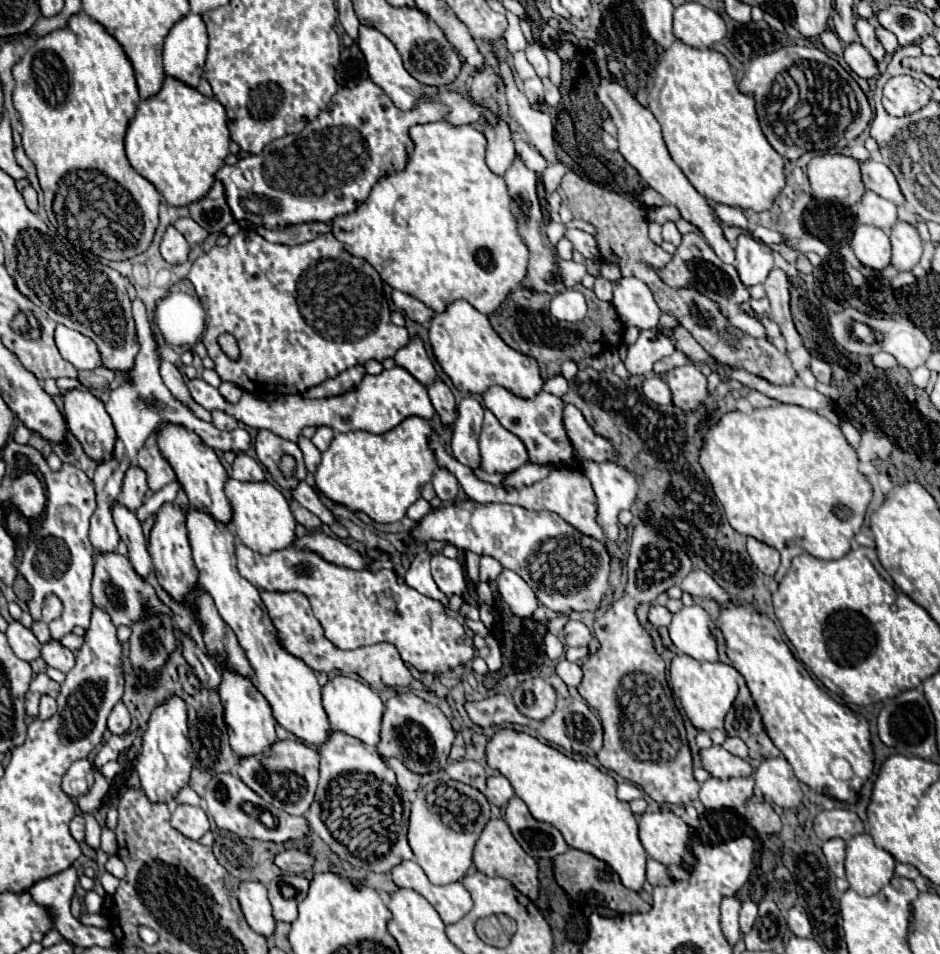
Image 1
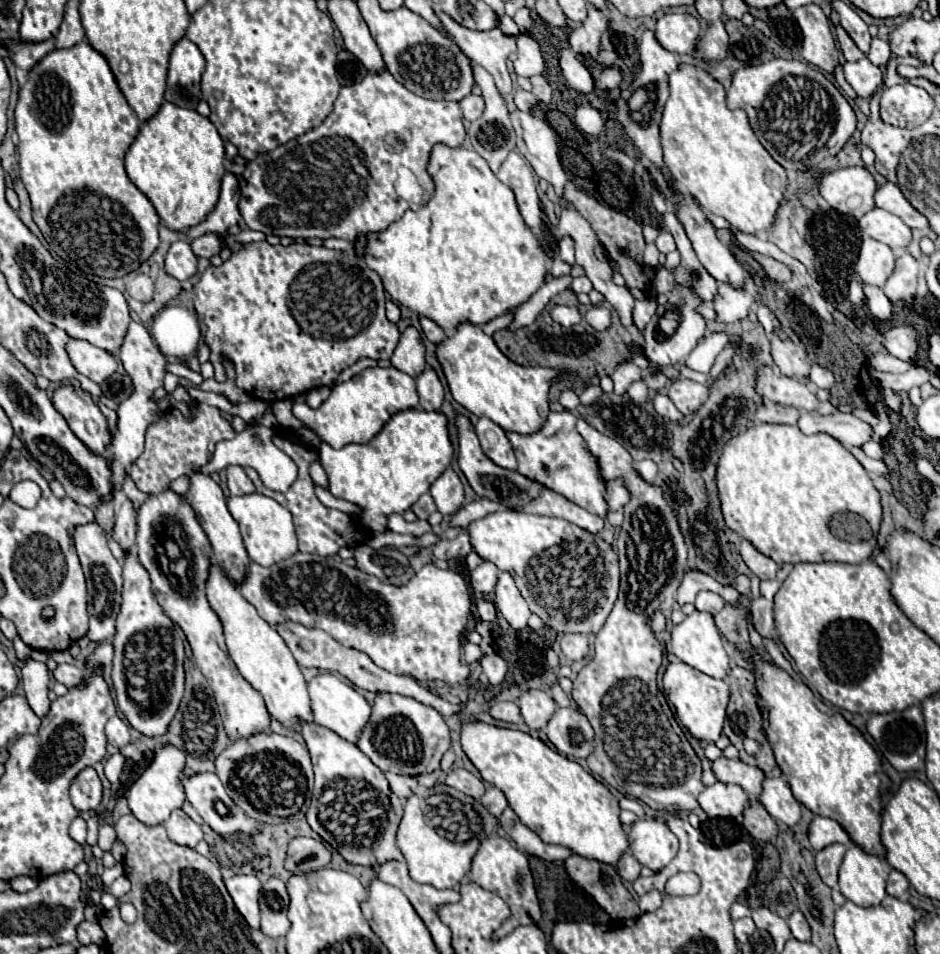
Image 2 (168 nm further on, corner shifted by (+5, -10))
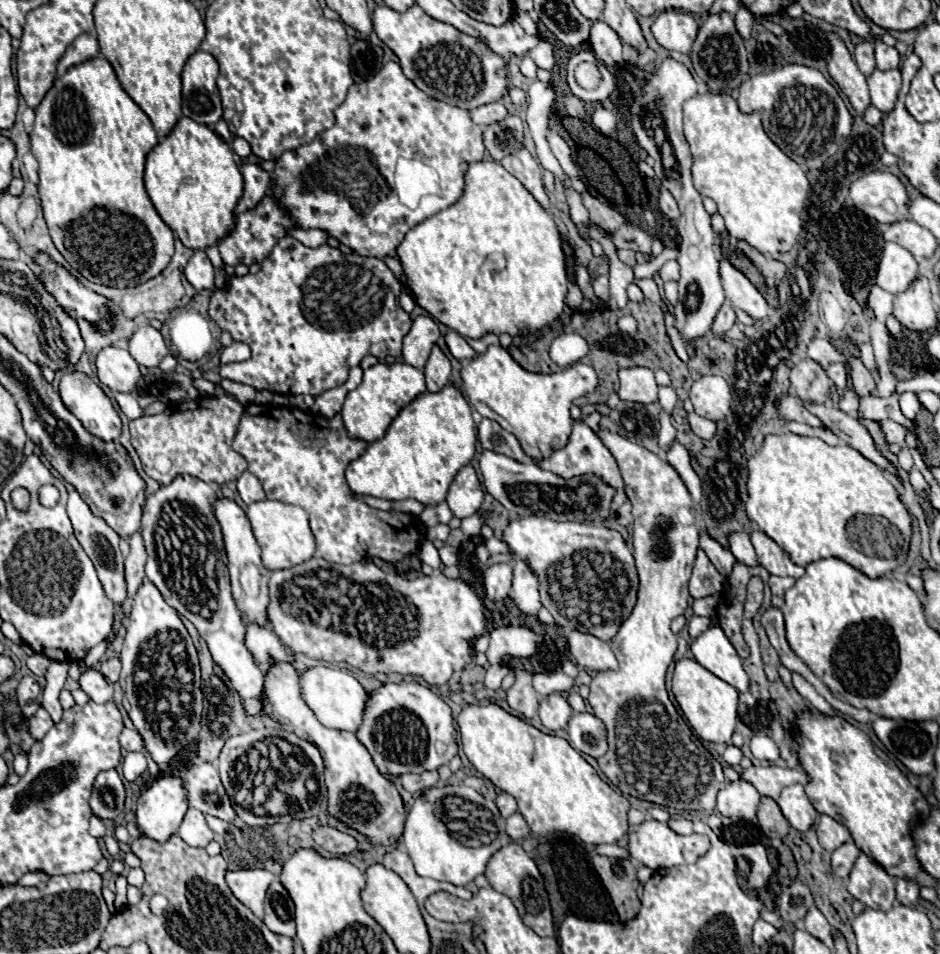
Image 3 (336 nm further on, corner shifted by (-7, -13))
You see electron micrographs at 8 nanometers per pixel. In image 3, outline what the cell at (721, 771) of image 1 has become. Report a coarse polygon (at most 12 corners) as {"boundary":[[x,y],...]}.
{"boundary":[[750,767],[742,777],[760,795],[778,799],[788,785],[806,785],[802,769]]}

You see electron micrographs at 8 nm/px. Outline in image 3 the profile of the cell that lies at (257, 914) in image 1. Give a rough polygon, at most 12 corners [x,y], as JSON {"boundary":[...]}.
{"boundary":[[266,869],[226,871],[234,897],[264,917],[264,895],[274,875]]}

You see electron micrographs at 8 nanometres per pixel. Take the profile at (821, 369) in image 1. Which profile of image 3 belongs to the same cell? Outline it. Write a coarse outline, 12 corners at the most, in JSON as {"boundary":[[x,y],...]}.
{"boundary":[[846,363],[828,367],[828,377],[842,391],[846,389]]}

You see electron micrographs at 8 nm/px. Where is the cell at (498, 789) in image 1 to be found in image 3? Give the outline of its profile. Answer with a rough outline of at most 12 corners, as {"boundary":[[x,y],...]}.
{"boundary":[[508,793],[496,797],[502,817],[516,811],[516,799]]}

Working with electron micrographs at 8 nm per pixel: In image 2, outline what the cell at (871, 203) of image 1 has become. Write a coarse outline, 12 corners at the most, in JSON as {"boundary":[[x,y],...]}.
{"boundary":[[872,208],[858,220],[864,234],[904,248],[910,228],[898,216]]}

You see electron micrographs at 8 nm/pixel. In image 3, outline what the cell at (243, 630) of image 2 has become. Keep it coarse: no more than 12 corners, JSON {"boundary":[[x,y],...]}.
{"boundary":[[248,625],[246,647],[262,671],[294,661],[270,627]]}

